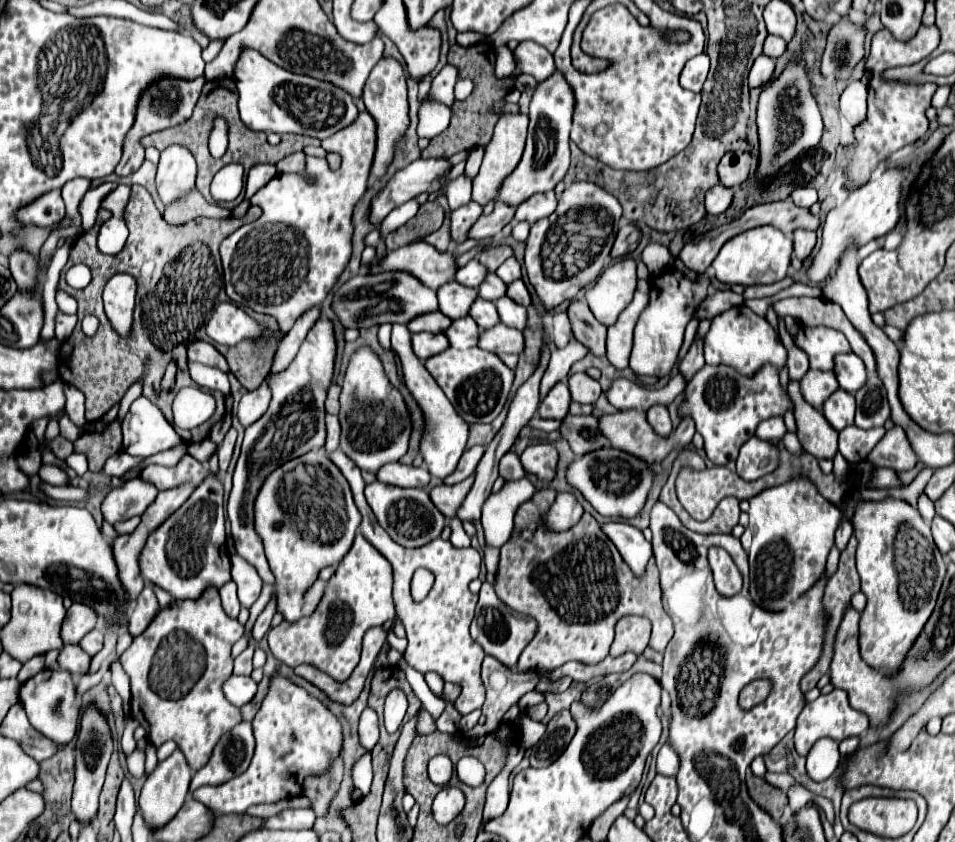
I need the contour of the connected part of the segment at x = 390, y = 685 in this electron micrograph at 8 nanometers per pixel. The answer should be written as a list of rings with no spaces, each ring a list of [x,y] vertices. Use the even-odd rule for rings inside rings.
[[[384,667],[384,669],[380,669],[380,671],[374,673],[368,707],[372,707],[380,715],[380,721],[382,721],[382,705],[384,705],[384,699],[396,687],[410,691],[410,685],[406,681],[406,675],[404,675],[404,671],[400,667]]]

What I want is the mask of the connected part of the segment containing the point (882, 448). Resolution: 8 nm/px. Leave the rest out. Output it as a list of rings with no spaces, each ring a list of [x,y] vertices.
[[[894,427],[886,431],[884,439],[872,449],[868,461],[872,461],[876,467],[890,467],[894,471],[904,471],[904,469],[912,469],[918,457],[910,447],[904,429]]]

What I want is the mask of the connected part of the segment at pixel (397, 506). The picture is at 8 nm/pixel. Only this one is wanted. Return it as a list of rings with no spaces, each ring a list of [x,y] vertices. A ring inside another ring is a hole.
[[[376,481],[366,485],[366,501],[372,507],[378,523],[402,547],[422,547],[440,537],[444,529],[444,515],[432,505],[432,499],[424,489],[402,489]]]

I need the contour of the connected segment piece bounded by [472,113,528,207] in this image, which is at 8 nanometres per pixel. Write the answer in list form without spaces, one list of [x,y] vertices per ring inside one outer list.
[[[506,113],[498,119],[496,127],[494,127],[494,137],[492,141],[486,145],[484,149],[484,159],[480,165],[480,173],[474,179],[474,187],[472,187],[472,201],[476,201],[478,205],[486,205],[490,201],[496,199],[496,193],[500,191],[500,185],[504,183],[504,177],[508,177],[508,173],[512,173],[512,169],[516,169],[516,165],[520,163],[522,151],[524,151],[524,141],[526,141],[526,129],[528,129],[528,115],[524,113]]]

